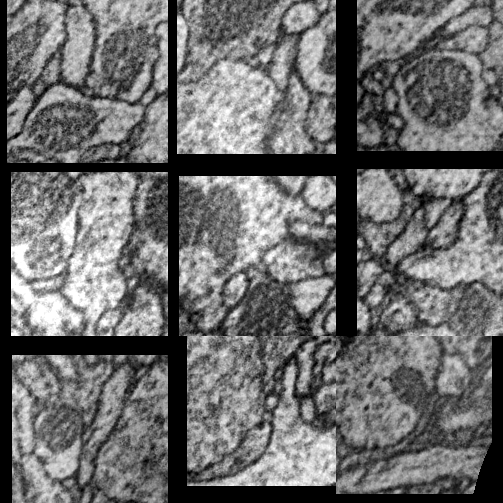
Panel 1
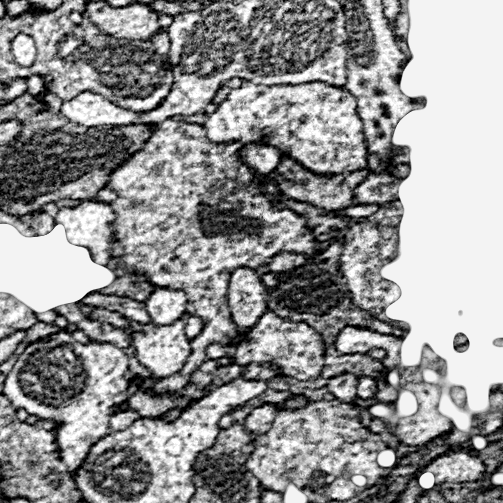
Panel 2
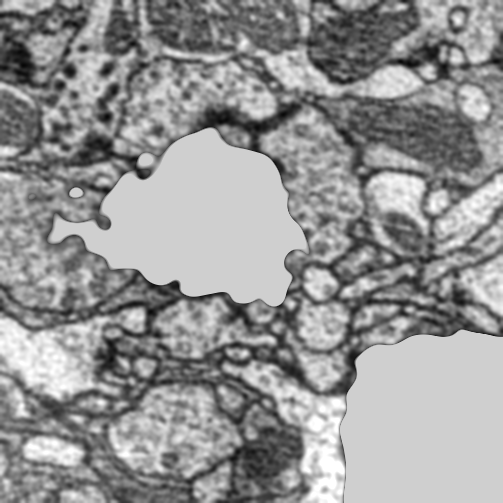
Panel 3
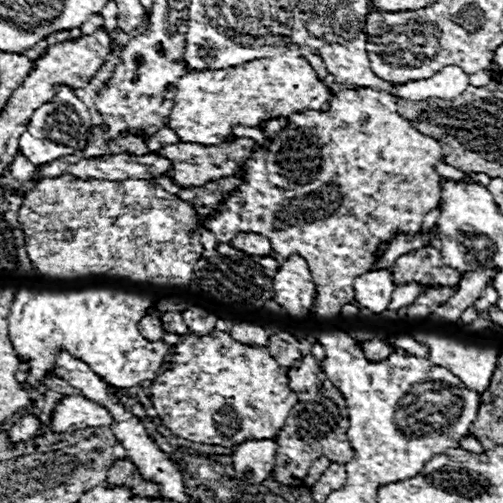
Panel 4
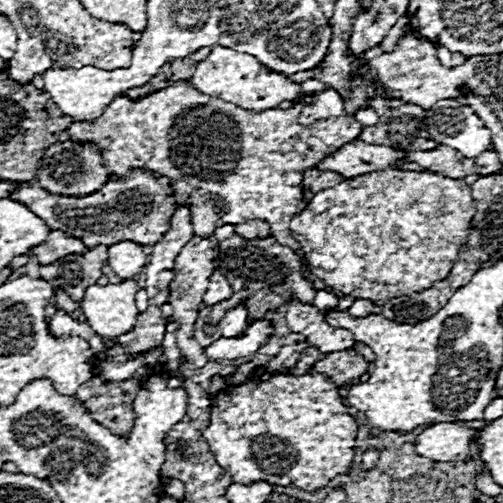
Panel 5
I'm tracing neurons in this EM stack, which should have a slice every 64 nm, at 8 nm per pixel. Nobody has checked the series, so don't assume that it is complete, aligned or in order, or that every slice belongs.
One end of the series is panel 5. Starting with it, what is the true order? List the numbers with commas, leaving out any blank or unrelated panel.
5, 1, 4, 2, 3

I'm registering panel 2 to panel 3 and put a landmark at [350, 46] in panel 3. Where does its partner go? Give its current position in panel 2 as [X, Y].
[131, 71]

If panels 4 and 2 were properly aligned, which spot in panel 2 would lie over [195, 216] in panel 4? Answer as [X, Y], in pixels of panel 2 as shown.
[344, 238]

